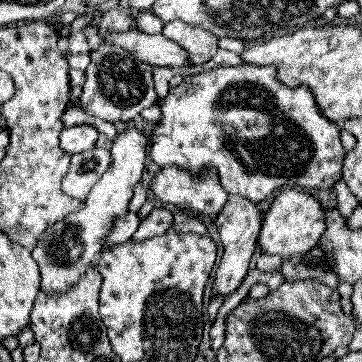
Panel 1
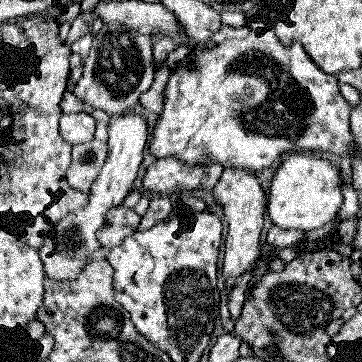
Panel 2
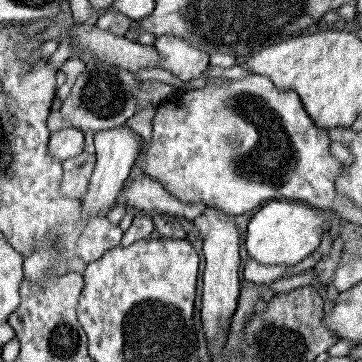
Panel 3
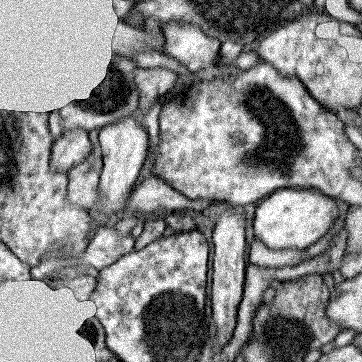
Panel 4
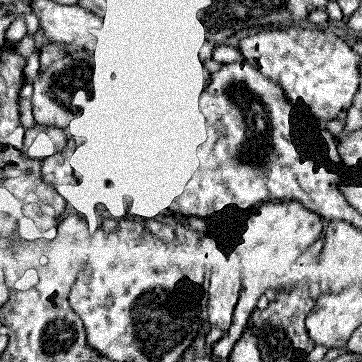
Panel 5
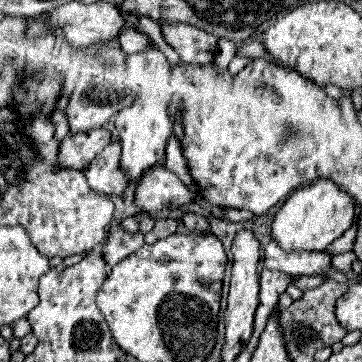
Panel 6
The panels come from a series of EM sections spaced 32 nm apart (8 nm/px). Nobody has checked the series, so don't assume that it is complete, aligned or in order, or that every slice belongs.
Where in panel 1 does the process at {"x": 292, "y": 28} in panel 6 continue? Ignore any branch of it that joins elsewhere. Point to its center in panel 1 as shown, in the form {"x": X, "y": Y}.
{"x": 340, "y": 65}

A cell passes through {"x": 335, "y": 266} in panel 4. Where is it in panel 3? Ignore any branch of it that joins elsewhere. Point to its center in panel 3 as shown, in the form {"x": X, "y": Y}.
{"x": 326, "y": 269}

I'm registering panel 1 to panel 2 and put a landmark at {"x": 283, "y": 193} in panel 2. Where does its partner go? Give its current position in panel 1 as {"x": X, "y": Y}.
{"x": 275, "y": 222}

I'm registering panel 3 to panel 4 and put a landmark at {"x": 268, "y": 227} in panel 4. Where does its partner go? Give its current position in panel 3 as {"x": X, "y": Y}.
{"x": 261, "y": 242}

